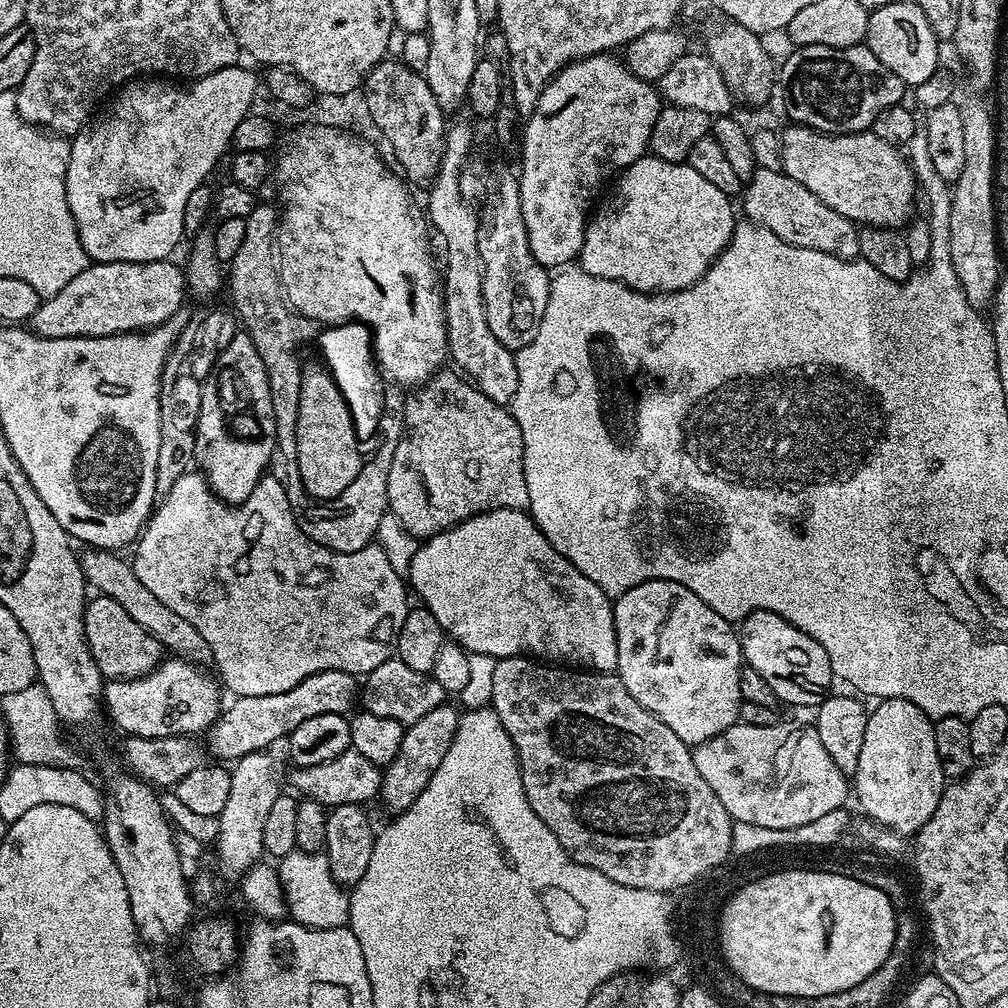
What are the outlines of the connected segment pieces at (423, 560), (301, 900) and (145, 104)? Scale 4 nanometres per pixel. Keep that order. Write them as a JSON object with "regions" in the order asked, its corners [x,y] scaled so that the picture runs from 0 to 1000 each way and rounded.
{"regions":[[[[491,504],[488,508],[480,508],[476,512],[467,512],[456,520],[451,520],[448,524],[443,524],[440,528],[436,528],[434,532],[426,532],[414,543],[409,561],[405,563],[403,572],[408,586],[417,590],[416,598],[435,613],[438,625],[451,638],[455,639],[462,648],[473,647],[483,651],[499,653],[502,651],[522,651],[525,653],[535,653],[540,657],[559,657],[563,661],[574,661],[579,665],[589,667],[611,667],[613,661],[613,633],[609,625],[609,609],[607,608],[609,599],[603,588],[596,585],[585,573],[581,573],[574,567],[568,560],[563,557],[546,538],[536,529],[536,524],[528,517],[527,511],[523,507],[515,504]]],[[[293,844],[277,850],[276,864],[279,881],[283,887],[283,899],[289,916],[312,923],[344,921],[347,911],[346,886],[327,867],[327,855],[320,844]]],[[[238,66],[221,67],[212,73],[201,75],[198,79],[184,82],[182,85],[163,77],[136,77],[122,84],[106,100],[107,108],[88,119],[74,135],[70,136],[69,165],[65,165],[65,200],[69,200],[69,212],[73,216],[73,224],[77,228],[77,236],[81,242],[139,242],[139,246],[147,246],[147,250],[163,250],[167,255],[174,251],[179,238],[184,237],[181,211],[185,208],[185,196],[188,196],[189,190],[207,178],[205,175],[209,173],[214,158],[222,150],[227,150],[236,121],[240,121],[240,117],[251,110],[250,98],[254,95],[256,75],[253,75],[248,68]]]]}

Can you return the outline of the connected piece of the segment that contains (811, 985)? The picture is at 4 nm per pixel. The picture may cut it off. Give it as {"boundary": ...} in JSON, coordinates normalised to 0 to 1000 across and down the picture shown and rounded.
{"boundary":[[[802,861],[776,864],[763,864],[754,873],[736,879],[718,894],[713,904],[712,944],[727,967],[751,985],[763,984],[766,990],[797,988],[802,992],[843,982],[843,978],[863,970],[879,954],[888,937],[890,903],[883,891],[867,879],[835,867],[805,865]]]}

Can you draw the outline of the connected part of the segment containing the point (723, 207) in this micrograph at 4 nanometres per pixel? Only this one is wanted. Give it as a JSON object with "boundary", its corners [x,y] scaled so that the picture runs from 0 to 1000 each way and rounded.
{"boundary":[[[640,153],[614,172],[611,188],[586,211],[579,226],[579,239],[573,255],[581,272],[612,278],[631,290],[672,290],[694,278],[703,263],[723,240],[732,215],[726,211],[727,199],[712,185],[696,177],[682,161],[670,163]]]}

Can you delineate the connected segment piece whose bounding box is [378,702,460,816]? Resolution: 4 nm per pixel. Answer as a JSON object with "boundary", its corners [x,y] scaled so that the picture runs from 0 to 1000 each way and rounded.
{"boundary":[[[441,696],[427,704],[426,708],[417,712],[415,716],[402,721],[395,747],[386,758],[382,759],[378,769],[375,792],[388,807],[387,809],[394,810],[408,802],[414,790],[426,779],[427,772],[431,770],[431,766],[435,764],[435,760],[438,758],[438,753],[446,742],[446,736],[453,726],[455,711],[455,705],[452,706],[445,697]]]}

